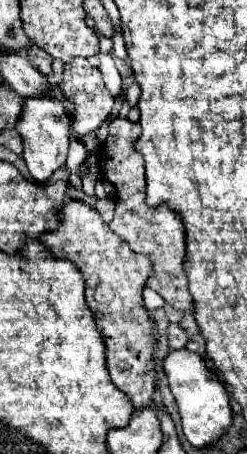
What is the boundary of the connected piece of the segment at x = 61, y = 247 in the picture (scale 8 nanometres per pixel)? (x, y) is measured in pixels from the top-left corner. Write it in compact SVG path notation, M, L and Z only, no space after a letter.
M78 199L64 203L58 229L40 235L40 241L44 241L58 259L70 259L80 267L86 279L86 301L104 331L106 363L112 383L132 399L134 409L148 407L156 389L154 343L158 339L142 303L142 289L148 273L152 273L150 257L134 253L126 241L110 231L108 223L94 207Z

